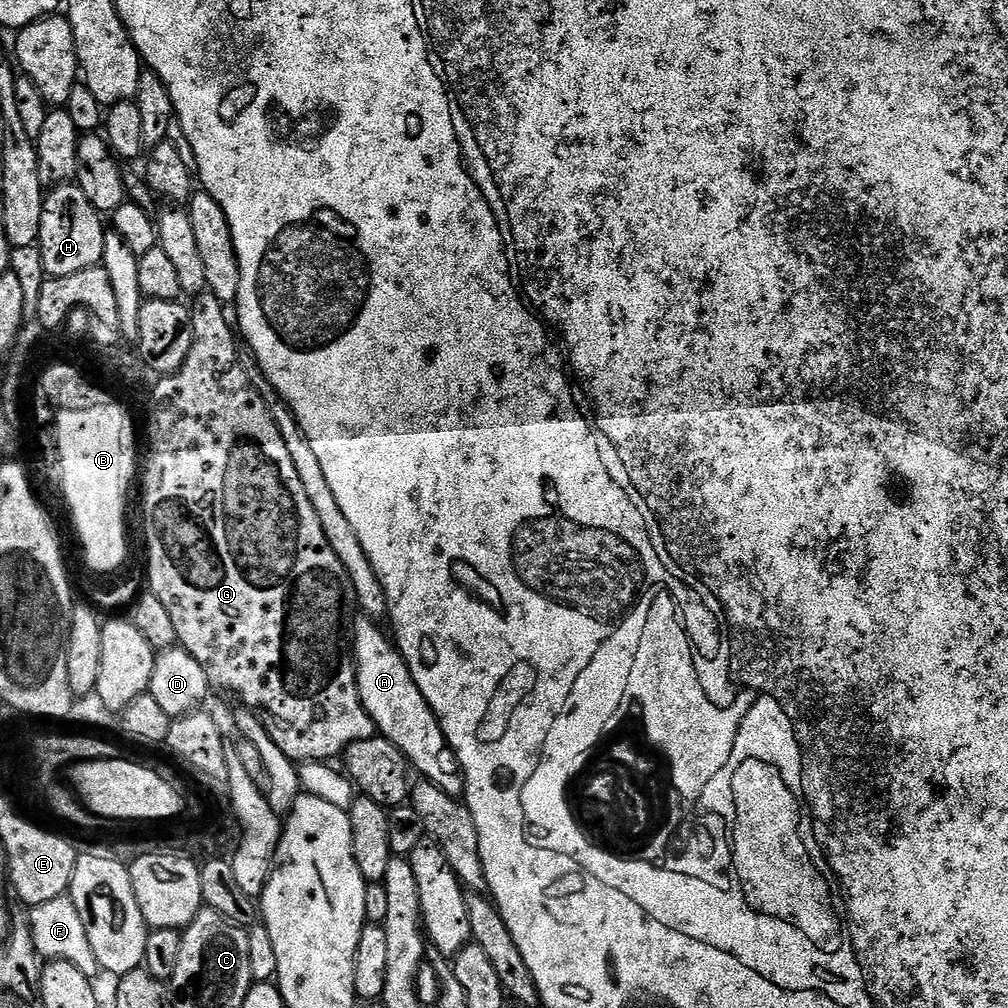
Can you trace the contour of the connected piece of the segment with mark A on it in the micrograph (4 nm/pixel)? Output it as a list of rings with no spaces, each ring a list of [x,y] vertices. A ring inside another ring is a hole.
[[[360,618],[352,628],[350,647],[356,659],[358,694],[362,698],[362,706],[375,722],[377,733],[394,742],[394,746],[398,746],[409,765],[423,779],[438,786],[438,790],[446,790],[446,794],[463,797],[466,776],[460,767],[460,757],[444,736],[444,725],[436,717],[428,698],[422,694],[420,681],[412,677],[410,665],[400,655],[389,633],[380,628],[383,627],[377,621],[367,618]]]

